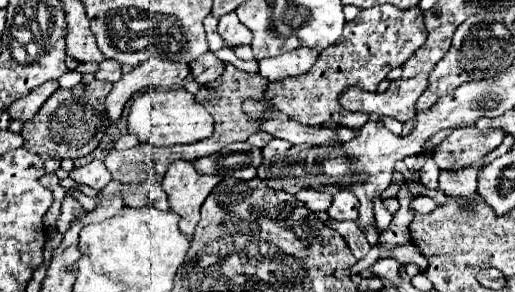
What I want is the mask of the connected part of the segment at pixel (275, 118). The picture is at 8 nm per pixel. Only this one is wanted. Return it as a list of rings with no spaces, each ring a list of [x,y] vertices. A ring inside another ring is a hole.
[[[245,100],[243,102],[243,112],[259,122],[259,130],[271,134],[273,138],[287,140],[291,144],[307,142],[307,144],[317,144],[317,142],[341,142],[335,134],[333,128],[325,126],[303,126],[295,120],[289,120],[283,112],[275,108],[267,108],[259,104],[257,100]]]

